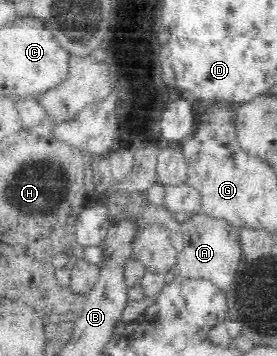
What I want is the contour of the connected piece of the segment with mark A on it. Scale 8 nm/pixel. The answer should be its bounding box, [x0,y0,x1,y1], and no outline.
[170,215,241,289]

